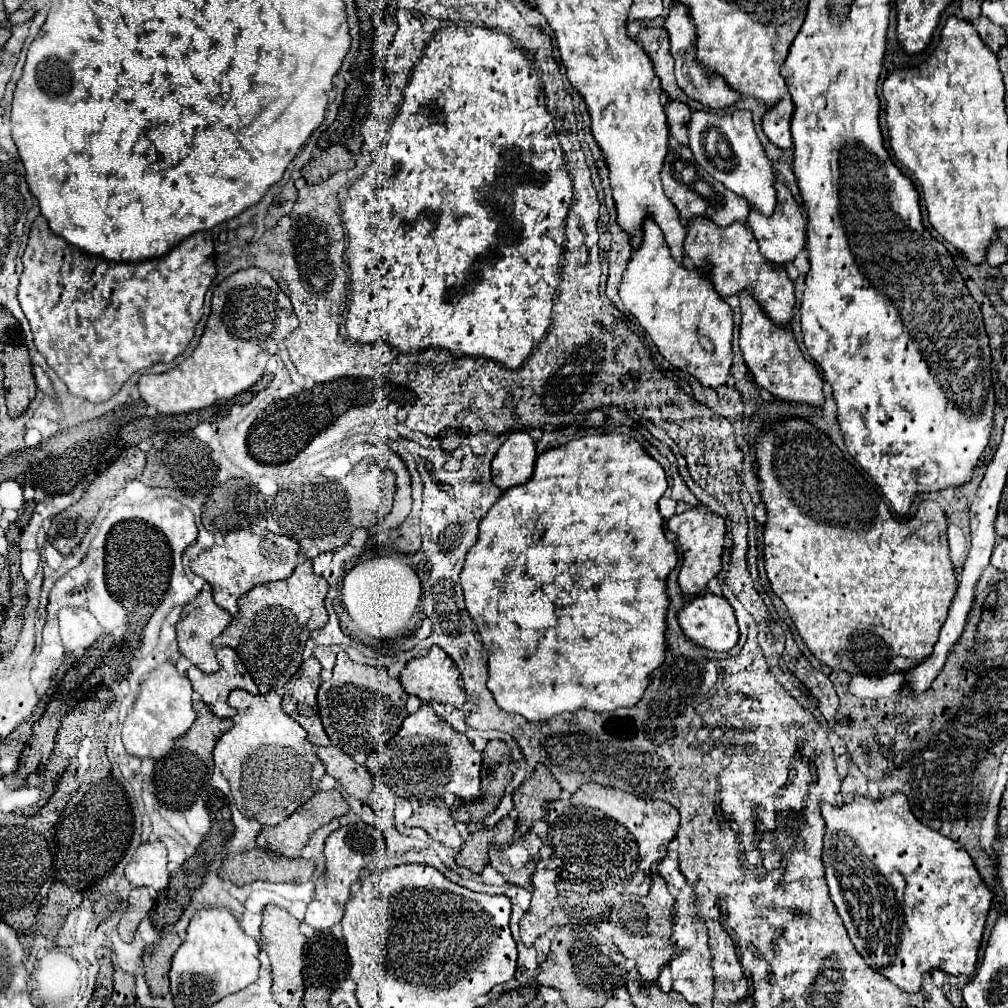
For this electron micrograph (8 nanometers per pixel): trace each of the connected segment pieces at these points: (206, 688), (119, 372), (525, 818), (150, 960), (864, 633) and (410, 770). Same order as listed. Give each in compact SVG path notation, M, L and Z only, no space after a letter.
M221 647L217 651L217 659L221 669L217 673L201 673L195 665L189 667L187 677L193 689L201 695L201 699L209 705L209 709L217 717L232 718L235 713L233 707L227 705L227 695L233 689L245 689L249 693L257 693L257 685L249 677L243 661L231 647Z
M39 215L31 225L29 243L23 253L25 271L19 283L19 305L31 323L37 351L75 397L91 403L111 399L133 373L157 361L167 363L185 351L203 315L205 291L215 277L213 253L211 233L197 233L163 257L145 263L109 263L69 247L49 231L47 221Z
M537 765L535 767L535 773L531 779L525 779L513 793L513 803L515 803L515 809L519 811L519 817L517 817L517 833L525 835L529 829L531 829L531 823L537 821L537 819L543 819L545 817L545 809L551 801L559 799L559 793L561 793L561 787L557 783L557 779L553 779L551 771L545 767L545 765Z
M175 931L163 933L163 941L145 949L143 963L145 963L145 979L151 987L153 997L163 997L169 993L169 969L171 957L181 945L181 939Z
M801 417L783 421L801 421L801 427L779 427L777 421L755 439L757 477L767 509L763 559L773 593L789 609L809 651L835 671L883 677L921 663L933 651L957 589L947 547L945 513L937 501L925 499L919 503L915 517L897 519L879 495L877 485L861 469L855 473L855 467L843 459L841 451L821 429Z
M423 703L417 713L407 715L401 729L393 735L389 743L385 743L385 783L395 795L401 797L415 795L417 799L433 799L443 797L445 793L453 793L463 801L473 801L481 797L481 765L483 755L473 749L471 741L465 735L453 731L451 725L441 721L429 703Z

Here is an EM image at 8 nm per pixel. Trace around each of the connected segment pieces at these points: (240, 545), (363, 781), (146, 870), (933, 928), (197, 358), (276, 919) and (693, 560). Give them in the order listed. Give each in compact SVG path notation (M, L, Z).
M261 509L261 515L257 515L257 519L249 523L249 527L229 531L225 535L225 545L211 547L199 553L199 557L191 561L191 571L203 577L207 583L211 583L213 597L219 607L223 607L231 615L237 615L239 611L237 599L259 583L279 581L279 579L289 577L297 565L297 557L299 557L297 553L299 553L299 547L293 539L271 533L267 529L263 509Z
M317 747L317 757L323 761L327 773L345 785L345 791L355 799L367 799L371 793L371 773L365 765L355 763L339 747Z
M143 843L137 847L131 863L125 867L125 877L133 887L153 887L163 891L167 887L167 849L163 843Z
M901 793L879 801L855 797L855 801L841 807L821 803L819 809L825 819L821 859L829 893L865 963L909 993L921 989L921 975L931 969L941 969L951 975L971 975L977 965L977 953L993 895L973 867L969 853L957 845L957 841L923 825Z
M249 267L233 273L229 279L221 281L211 299L211 315L199 347L179 365L165 373L149 373L139 377L139 393L147 405L157 407L163 415L177 415L185 411L195 411L201 407L209 407L219 397L231 397L239 391L247 391L255 381L269 373L269 363L273 363L273 351L279 349L283 339L299 325L295 311L291 307L289 297L277 287L277 283L263 271L261 267Z
M263 913L261 925L261 943L259 947L271 959L271 977L273 977L273 999L281 1007L297 1007L301 1005L301 989L303 987L303 945L305 935L299 931L299 921L289 917L287 913Z
M685 511L681 515L673 515L667 521L667 529L675 531L681 553L683 565L677 577L683 595L699 595L707 583L721 571L721 553L723 553L723 539L725 539L725 519L719 515L707 515L705 511Z

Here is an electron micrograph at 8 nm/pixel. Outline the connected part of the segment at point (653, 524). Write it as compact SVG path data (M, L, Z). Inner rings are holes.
M525 431L509 433L507 441L499 447L491 463L493 483L505 493L479 523L479 539L469 549L465 567L461 571L461 585L465 593L467 611L477 625L483 645L491 649L487 687L503 711L519 713L527 721L547 721L563 711L577 711L579 707L587 707L591 711L615 711L619 707L633 707L637 699L641 699L651 671L661 665L661 659L665 659L665 611L667 611L665 581L669 571L677 565L675 545L665 537L663 517L657 511L657 501L663 497L667 489L663 467L653 457L649 457L635 439L617 433L587 435L545 451L543 455L539 455L537 463L535 459L537 459L535 441Z

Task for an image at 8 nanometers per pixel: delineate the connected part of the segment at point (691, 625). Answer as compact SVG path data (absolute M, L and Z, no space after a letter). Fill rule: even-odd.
M699 595L685 605L677 621L683 633L699 647L711 651L729 651L737 645L739 629L735 613L723 595Z

